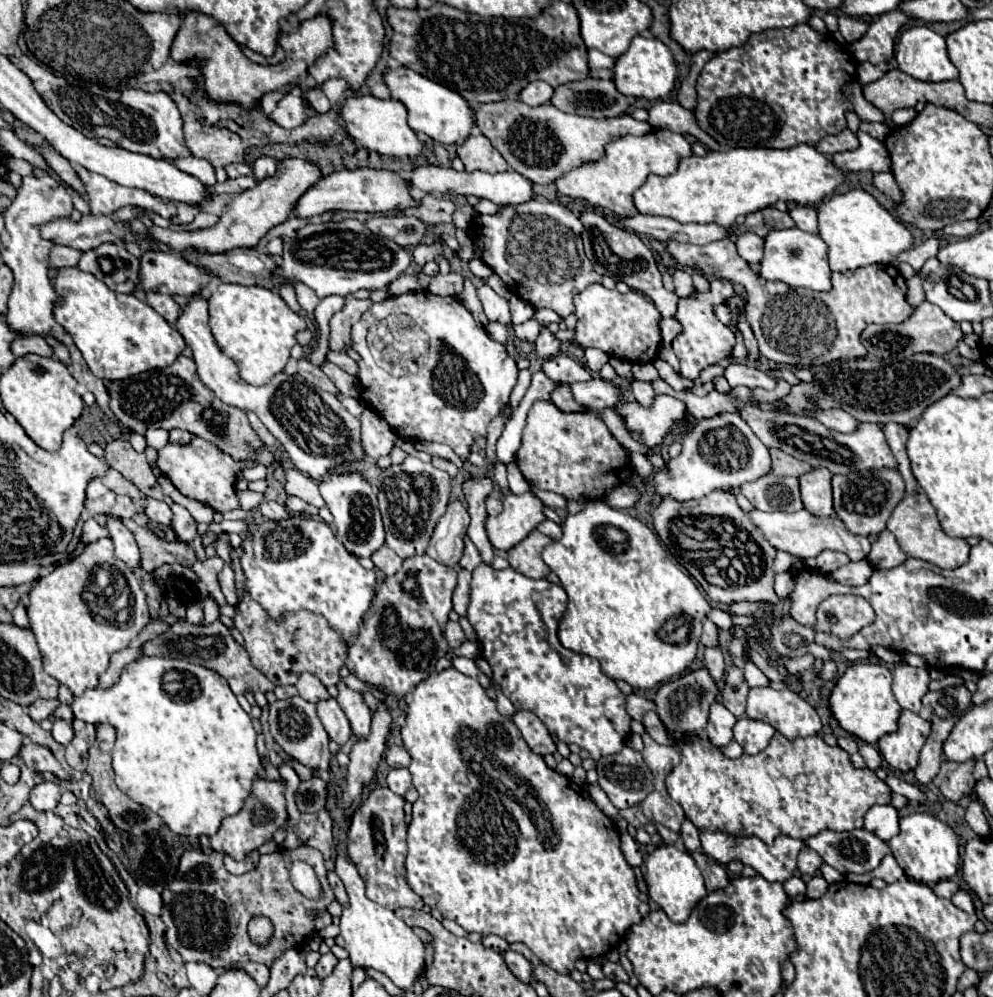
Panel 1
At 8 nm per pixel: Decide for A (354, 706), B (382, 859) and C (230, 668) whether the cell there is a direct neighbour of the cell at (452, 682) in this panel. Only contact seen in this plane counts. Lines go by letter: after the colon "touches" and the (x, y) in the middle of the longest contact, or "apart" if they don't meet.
A: apart
B: touches (406, 872)
C: apart

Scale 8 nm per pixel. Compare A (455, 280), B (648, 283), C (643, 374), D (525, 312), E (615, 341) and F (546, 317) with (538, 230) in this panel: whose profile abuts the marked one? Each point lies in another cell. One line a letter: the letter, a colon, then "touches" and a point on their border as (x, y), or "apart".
A: apart
B: touches (583, 249)
C: apart
D: touches (524, 300)
E: touches (580, 292)
F: touches (551, 310)

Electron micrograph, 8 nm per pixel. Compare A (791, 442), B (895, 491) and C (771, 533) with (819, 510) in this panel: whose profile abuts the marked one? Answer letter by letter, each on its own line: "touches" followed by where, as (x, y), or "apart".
A: touches (825, 468)
B: touches (832, 495)
C: touches (815, 515)

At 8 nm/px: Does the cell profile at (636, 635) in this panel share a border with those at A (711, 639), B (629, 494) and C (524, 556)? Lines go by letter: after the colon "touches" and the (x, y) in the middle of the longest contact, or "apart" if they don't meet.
A: touches (701, 630)
B: touches (612, 506)
C: touches (543, 559)

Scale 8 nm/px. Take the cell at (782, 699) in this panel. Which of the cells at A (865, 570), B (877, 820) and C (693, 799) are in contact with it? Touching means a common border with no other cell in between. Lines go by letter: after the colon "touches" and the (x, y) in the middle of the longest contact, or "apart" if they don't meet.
A: apart
B: apart
C: touches (796, 738)

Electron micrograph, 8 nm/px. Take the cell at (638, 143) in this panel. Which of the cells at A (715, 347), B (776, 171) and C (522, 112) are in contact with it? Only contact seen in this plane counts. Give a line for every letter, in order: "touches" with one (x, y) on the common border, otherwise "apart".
A: apart
B: touches (659, 176)
C: touches (604, 151)

